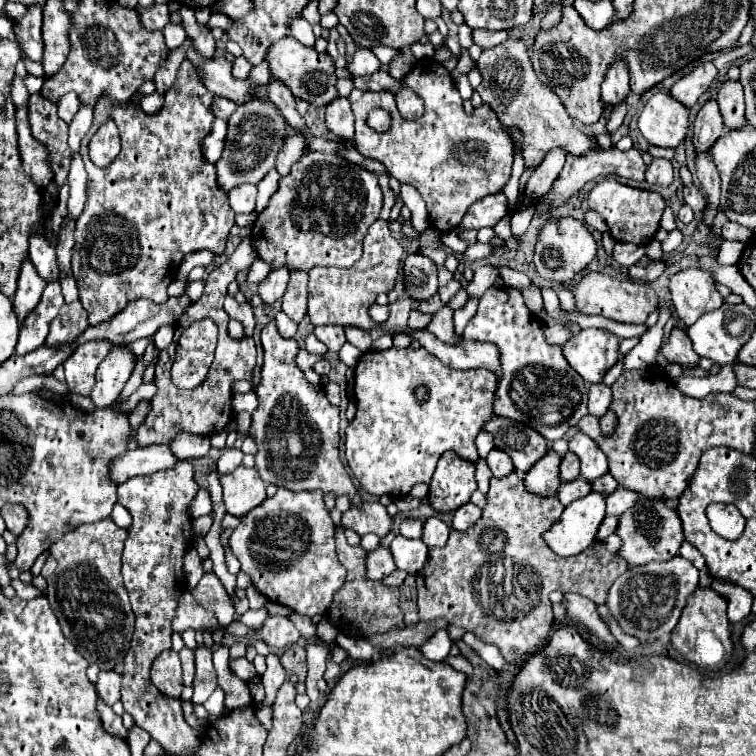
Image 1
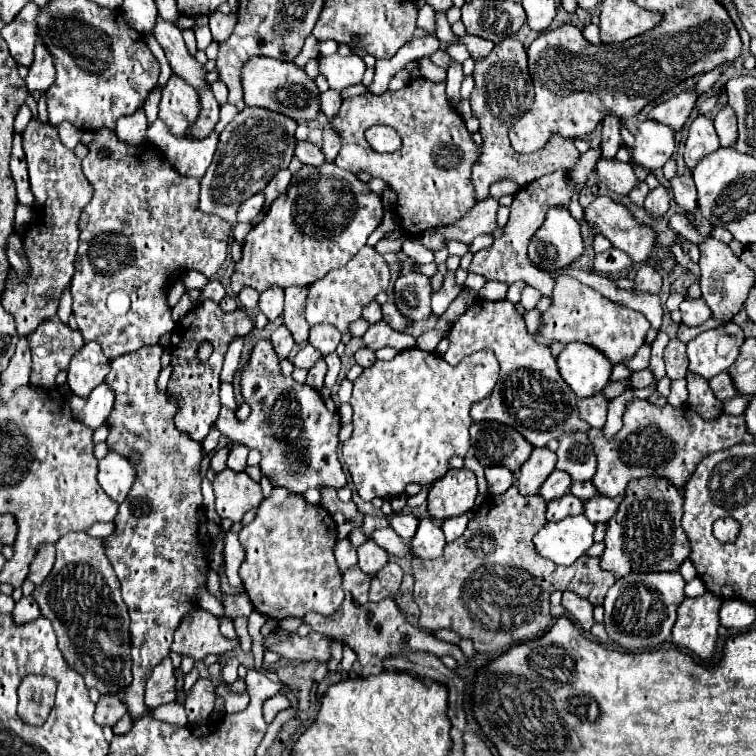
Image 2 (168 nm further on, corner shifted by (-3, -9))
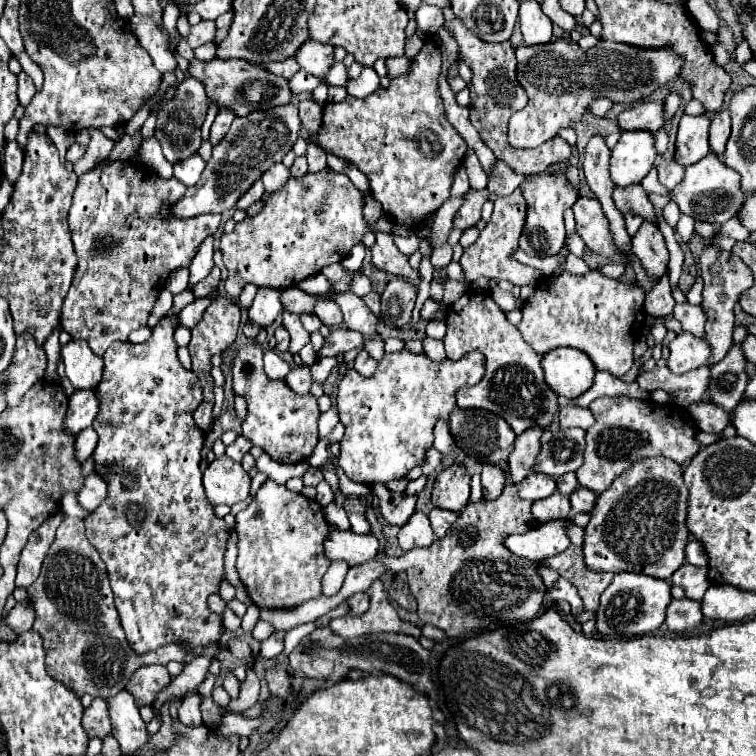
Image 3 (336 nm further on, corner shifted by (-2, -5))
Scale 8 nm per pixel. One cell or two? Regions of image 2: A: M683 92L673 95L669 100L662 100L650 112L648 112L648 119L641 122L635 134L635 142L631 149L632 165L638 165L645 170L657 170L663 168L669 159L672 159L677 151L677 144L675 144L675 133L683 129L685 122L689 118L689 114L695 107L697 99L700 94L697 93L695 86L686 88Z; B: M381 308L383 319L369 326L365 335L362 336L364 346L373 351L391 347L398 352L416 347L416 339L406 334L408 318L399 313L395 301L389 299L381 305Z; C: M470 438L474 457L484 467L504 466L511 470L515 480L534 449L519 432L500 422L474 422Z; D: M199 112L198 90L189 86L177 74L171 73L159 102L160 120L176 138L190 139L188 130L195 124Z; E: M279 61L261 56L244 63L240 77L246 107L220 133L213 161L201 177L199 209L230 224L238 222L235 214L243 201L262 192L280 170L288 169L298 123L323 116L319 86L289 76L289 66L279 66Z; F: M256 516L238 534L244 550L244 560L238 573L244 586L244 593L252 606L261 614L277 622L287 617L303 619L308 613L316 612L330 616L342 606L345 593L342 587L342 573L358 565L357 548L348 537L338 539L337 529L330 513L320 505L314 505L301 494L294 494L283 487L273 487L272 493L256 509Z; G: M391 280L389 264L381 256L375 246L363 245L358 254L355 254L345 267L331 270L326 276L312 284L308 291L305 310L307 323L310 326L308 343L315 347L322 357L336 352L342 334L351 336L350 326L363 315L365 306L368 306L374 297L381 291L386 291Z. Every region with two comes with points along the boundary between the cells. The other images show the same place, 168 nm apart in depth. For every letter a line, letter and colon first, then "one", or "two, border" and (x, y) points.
A: two, border (648, 119), (661, 121), (676, 131)
B: two, border (381, 319), (394, 329), (405, 332)
C: one
D: one
E: two, border (246, 106), (261, 106), (272, 109), (298, 122)
F: two, border (338, 539), (333, 548), (333, 555), (338, 569), (342, 572)
G: two, border (310, 327), (326, 322), (330, 323), (341, 334)

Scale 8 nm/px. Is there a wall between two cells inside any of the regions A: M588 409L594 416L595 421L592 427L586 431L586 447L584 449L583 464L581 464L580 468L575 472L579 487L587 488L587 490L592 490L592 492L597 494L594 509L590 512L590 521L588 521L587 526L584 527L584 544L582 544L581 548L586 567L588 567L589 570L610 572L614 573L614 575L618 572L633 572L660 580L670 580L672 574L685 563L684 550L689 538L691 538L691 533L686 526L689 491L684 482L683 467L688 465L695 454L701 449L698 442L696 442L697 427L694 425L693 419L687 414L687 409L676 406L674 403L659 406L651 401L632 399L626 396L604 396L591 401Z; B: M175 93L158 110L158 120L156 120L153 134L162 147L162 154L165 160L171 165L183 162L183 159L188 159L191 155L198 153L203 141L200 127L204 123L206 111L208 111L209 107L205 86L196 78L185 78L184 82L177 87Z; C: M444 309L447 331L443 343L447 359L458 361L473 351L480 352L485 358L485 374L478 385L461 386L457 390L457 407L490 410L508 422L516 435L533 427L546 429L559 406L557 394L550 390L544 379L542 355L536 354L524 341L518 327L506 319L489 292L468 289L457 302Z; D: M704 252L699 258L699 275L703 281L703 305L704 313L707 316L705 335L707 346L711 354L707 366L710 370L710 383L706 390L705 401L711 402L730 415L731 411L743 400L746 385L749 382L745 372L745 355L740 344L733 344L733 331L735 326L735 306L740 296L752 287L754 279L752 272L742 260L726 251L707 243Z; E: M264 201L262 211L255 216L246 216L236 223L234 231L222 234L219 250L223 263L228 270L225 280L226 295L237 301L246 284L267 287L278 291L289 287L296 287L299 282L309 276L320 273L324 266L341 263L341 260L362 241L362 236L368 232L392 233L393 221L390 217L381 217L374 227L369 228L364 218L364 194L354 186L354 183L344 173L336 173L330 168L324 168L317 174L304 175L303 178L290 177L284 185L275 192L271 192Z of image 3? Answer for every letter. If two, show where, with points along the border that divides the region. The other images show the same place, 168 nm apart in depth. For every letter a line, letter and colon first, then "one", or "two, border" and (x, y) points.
A: two, border (682, 467), (673, 459), (664, 456), (642, 457), (624, 469), (605, 490), (597, 495)
B: one
C: one
D: two, border (733, 344), (718, 361), (709, 367)
E: one

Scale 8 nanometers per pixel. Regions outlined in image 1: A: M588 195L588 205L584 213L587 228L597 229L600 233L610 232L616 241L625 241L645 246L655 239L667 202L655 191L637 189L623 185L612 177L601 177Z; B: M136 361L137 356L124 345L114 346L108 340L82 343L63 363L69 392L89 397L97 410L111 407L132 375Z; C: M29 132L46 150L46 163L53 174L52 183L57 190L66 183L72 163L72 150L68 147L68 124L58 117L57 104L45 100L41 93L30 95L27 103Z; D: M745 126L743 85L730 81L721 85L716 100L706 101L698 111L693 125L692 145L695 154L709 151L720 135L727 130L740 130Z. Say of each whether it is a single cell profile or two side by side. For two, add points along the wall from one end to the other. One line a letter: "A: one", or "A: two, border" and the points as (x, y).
A: two, border (589, 208), (593, 208), (603, 218), (609, 230)
B: two, border (115, 346), (97, 366), (94, 374), (94, 383), (88, 393), (89, 396)
C: one
D: two, border (716, 100), (720, 119), (726, 128)

